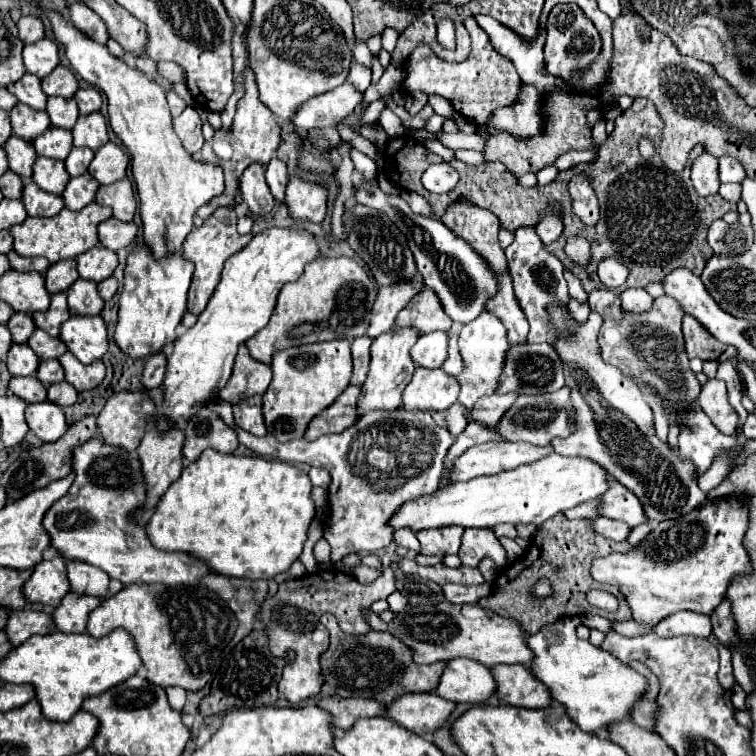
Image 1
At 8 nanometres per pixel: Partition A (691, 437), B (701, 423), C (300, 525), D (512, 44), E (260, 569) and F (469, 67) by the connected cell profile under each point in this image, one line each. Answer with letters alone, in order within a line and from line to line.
A B
C E
D
F

